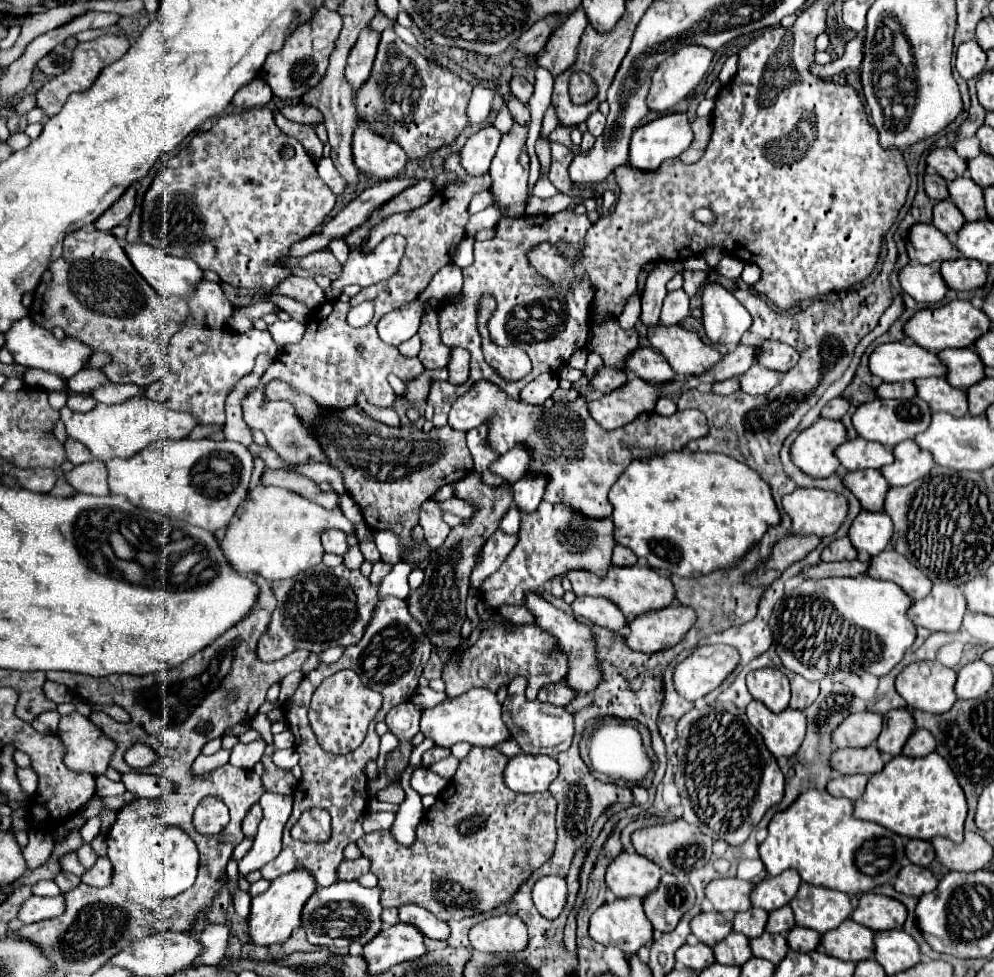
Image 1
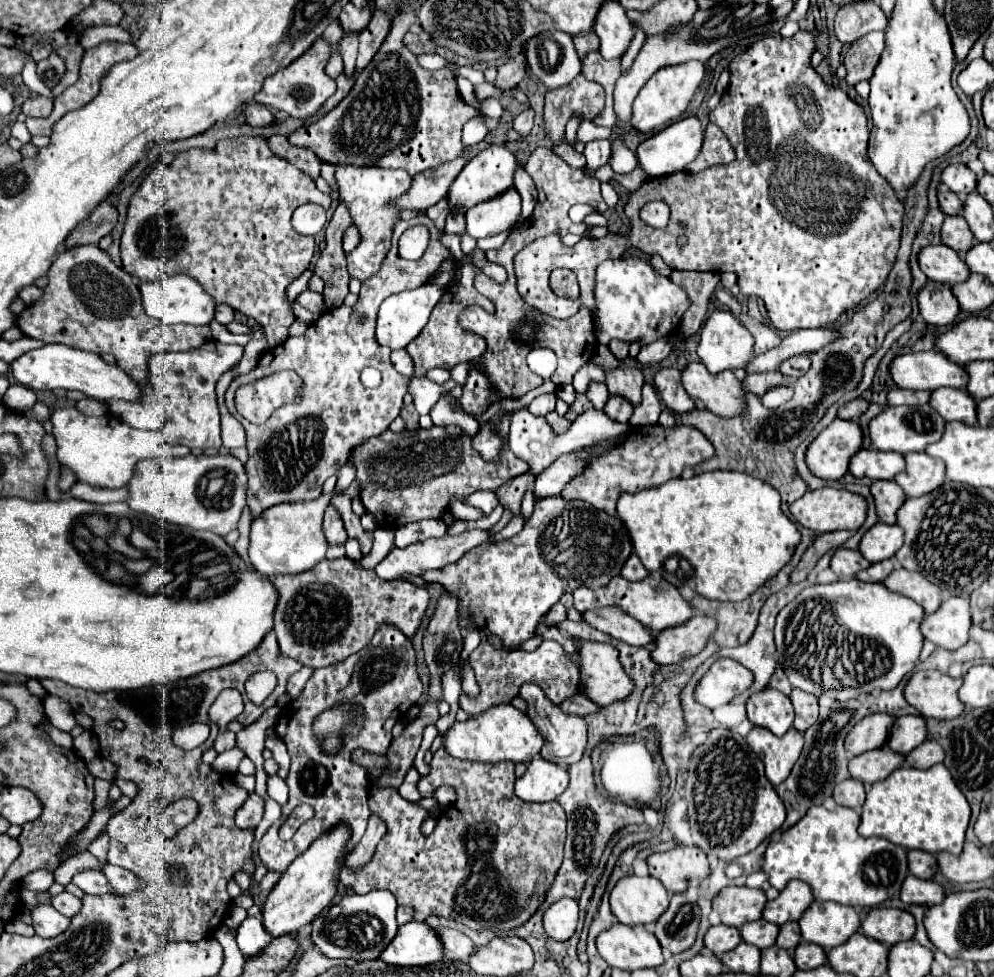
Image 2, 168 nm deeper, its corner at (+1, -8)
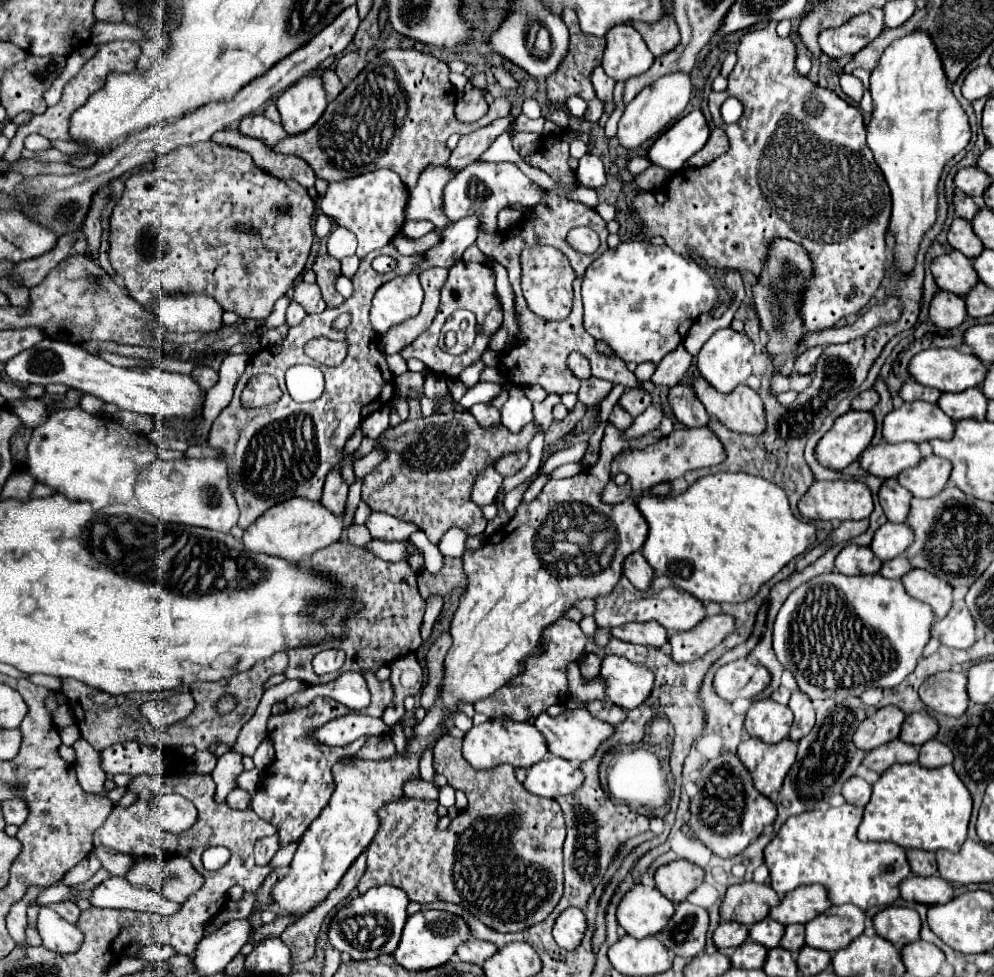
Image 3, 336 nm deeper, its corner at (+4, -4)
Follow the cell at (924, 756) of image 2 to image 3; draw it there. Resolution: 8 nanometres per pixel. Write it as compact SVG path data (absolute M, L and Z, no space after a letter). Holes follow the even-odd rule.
M932 738L920 746L918 764L922 764L924 768L940 768L944 764L952 764L952 750Z

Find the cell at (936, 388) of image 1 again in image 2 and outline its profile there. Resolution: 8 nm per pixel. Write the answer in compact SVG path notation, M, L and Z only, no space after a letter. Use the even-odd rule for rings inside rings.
M937 388L931 392L929 404L947 420L959 420L963 424L977 424L977 402L967 390Z

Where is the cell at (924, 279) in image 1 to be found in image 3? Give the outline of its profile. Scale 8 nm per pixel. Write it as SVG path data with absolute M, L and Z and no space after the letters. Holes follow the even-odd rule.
M938 290L930 302L930 320L944 330L952 330L966 318L966 304L958 294Z

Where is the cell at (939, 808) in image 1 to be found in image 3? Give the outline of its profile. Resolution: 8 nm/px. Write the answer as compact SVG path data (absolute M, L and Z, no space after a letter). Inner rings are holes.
M894 764L872 786L872 798L864 808L858 838L862 842L894 842L906 850L920 848L936 852L940 848L958 852L966 840L972 814L972 796L956 776L954 768L922 768L920 764Z

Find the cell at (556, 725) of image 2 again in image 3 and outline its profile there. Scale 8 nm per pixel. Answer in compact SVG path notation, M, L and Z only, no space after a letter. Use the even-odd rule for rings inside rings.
M574 708L574 710L564 710L562 714L558 716L550 716L548 712L540 712L534 720L534 726L544 734L546 742L548 742L548 752L552 756L558 756L558 758L564 758L564 760L574 760L574 762L584 762L588 760L596 748L600 746L602 740L606 740L614 728L594 716L590 716L586 710L582 708Z

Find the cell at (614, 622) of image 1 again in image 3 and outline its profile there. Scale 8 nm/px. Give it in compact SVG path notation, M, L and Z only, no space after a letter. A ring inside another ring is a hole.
M632 622L618 628L612 628L612 636L632 644L648 644L660 648L668 642L668 632L656 622Z

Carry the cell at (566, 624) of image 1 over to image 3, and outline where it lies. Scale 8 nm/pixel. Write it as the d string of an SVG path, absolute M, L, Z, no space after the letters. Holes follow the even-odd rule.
M604 656L600 676L606 682L606 698L626 710L642 704L650 696L654 682L650 670L620 656Z

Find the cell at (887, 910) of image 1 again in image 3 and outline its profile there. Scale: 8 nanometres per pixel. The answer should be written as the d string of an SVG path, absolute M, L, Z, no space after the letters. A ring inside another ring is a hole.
M888 906L880 910L874 918L874 930L884 940L896 944L898 948L918 940L920 934L920 916L912 908L900 908L900 906Z

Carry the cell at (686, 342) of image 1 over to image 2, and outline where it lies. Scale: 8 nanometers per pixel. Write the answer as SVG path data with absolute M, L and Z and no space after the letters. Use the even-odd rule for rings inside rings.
M693 362L683 370L683 386L693 400L701 402L709 412L717 416L731 418L745 410L747 390L733 372L709 376L701 362Z

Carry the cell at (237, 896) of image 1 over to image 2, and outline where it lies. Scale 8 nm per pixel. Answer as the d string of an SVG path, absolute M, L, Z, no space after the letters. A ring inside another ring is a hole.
M249 916L237 930L237 944L245 958L259 956L259 952L263 952L271 940L273 936L263 928L263 922L259 918Z

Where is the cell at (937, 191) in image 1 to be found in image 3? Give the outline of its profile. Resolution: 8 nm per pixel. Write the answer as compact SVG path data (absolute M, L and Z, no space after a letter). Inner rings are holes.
M954 192L954 210L956 210L956 216L964 218L964 220L972 220L972 216L978 212L978 206L972 202L970 196L966 196L964 192Z

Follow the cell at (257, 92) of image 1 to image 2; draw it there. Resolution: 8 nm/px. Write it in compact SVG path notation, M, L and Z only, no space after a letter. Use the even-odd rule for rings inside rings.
M251 102L245 108L245 120L249 126L273 126L275 124L273 114L263 104L257 104L257 102Z

